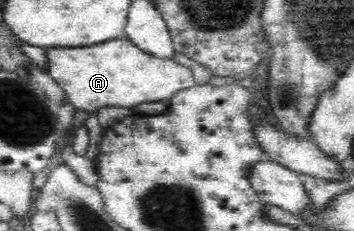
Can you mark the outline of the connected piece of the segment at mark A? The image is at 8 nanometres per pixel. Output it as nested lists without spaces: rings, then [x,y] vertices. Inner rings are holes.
[[[128,38],[86,47],[54,47],[46,50],[48,73],[60,84],[68,102],[76,109],[89,114],[85,126],[89,132],[89,147],[84,155],[94,161],[98,156],[98,143],[103,130],[98,122],[101,108],[117,106],[131,108],[142,103],[170,101],[180,91],[198,86],[192,71],[172,60],[159,58],[142,51]]]

